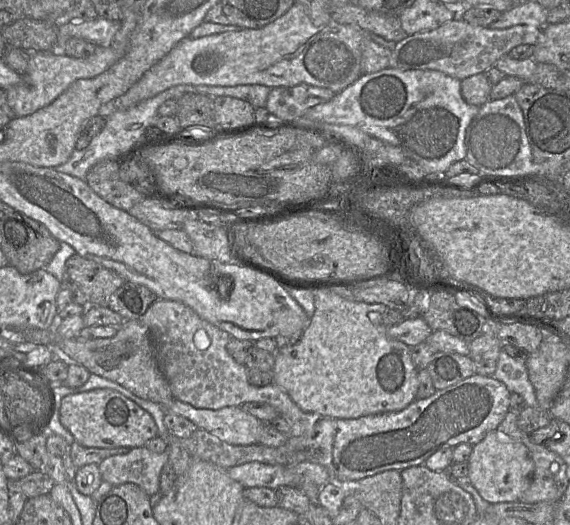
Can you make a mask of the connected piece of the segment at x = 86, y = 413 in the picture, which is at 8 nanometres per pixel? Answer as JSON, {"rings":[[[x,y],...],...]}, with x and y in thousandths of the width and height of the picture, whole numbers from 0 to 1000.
{"rings":[[[189,739],[116,752],[107,764],[105,804],[147,851],[249,851],[277,825],[275,810],[258,783]]]}

